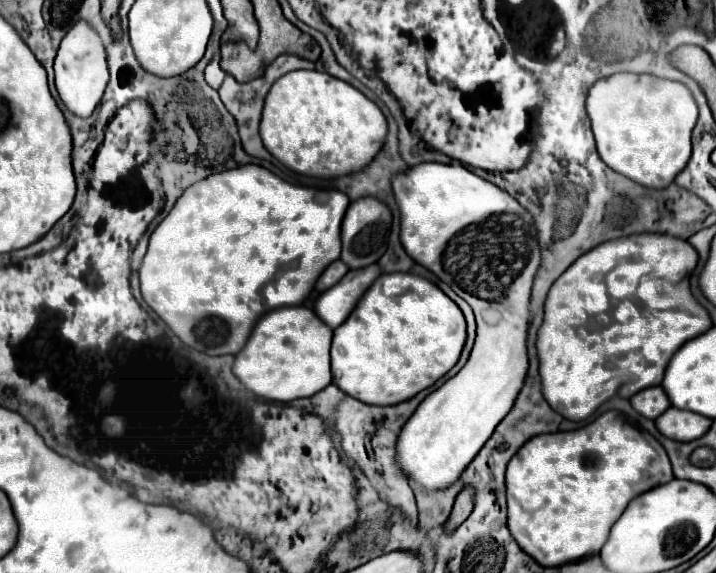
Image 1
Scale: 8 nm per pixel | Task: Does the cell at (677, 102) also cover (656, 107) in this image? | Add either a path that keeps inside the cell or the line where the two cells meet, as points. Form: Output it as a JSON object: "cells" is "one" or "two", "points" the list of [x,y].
{"cells":"one","points":[[667,97]]}

